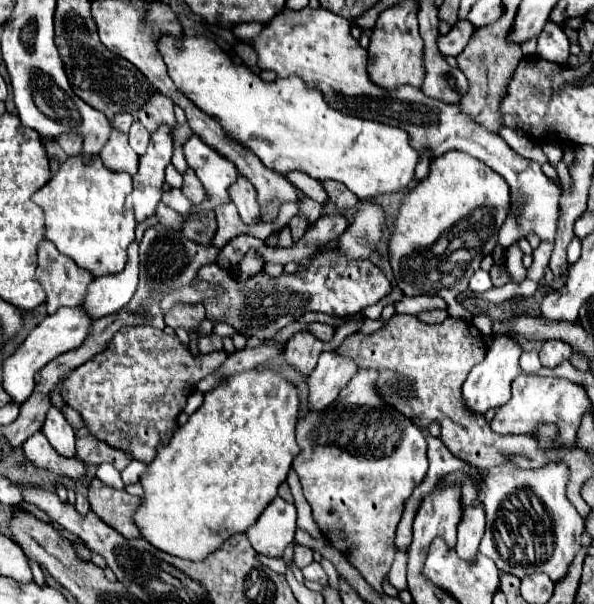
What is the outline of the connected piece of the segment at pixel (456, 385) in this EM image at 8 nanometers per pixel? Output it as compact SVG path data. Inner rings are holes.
M395 314L387 326L373 332L371 336L365 336L361 332L355 332L345 338L345 342L339 346L341 354L351 354L359 368L377 368L379 370L379 392L383 392L383 398L391 402L399 412L407 414L407 418L417 418L419 426L429 426L433 420L441 422L441 440L443 444L453 452L453 455L467 464L479 468L479 470L491 470L503 462L503 458L517 458L519 466L543 466L547 462L547 454L535 446L535 440L531 436L501 436L495 434L485 418L467 418L463 414L463 396L461 386L469 374L469 370L483 362L487 346L483 342L481 332L467 320L461 318L447 318L441 324L425 324L417 316L411 314Z

